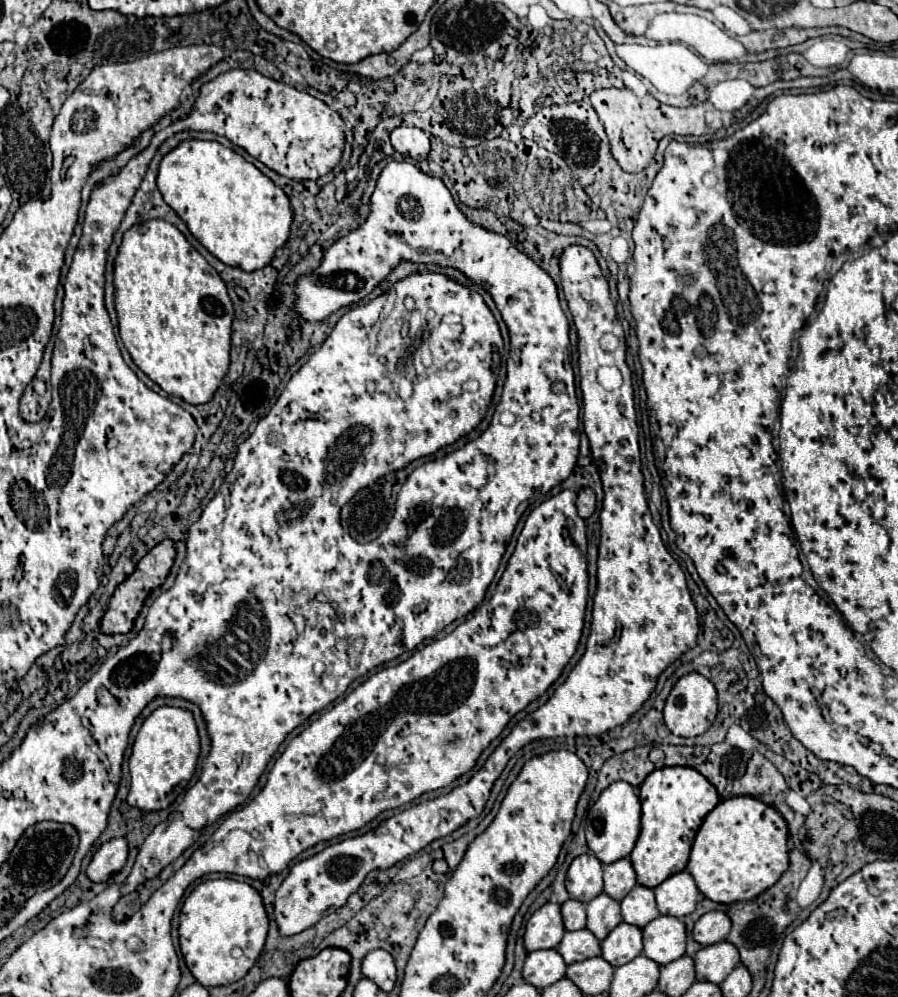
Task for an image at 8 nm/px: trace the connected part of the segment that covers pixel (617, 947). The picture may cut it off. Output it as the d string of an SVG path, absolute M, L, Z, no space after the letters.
M620 923L604 941L602 941L602 957L612 965L620 967L642 953L642 931L638 927L630 927L628 923Z

